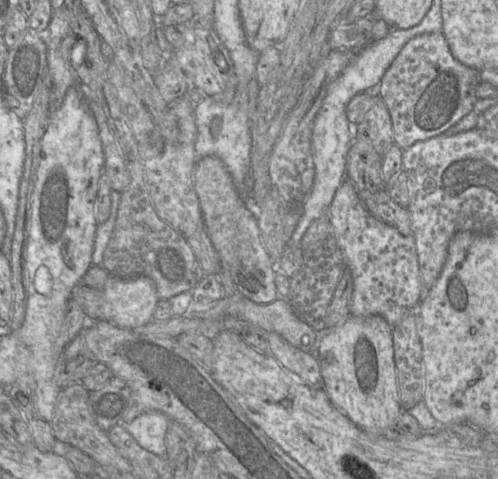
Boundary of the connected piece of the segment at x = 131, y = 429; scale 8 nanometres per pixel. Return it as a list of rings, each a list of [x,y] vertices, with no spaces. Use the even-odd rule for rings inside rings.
[[[149,411],[136,417],[130,423],[121,419],[118,423],[123,426],[145,450],[157,456],[166,455],[166,432],[170,420],[159,411]]]

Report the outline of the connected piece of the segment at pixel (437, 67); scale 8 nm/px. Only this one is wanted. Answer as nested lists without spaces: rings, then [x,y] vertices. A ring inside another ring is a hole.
[[[442,32],[421,34],[409,40],[378,84],[378,95],[391,117],[394,144],[405,150],[417,142],[429,140],[447,131],[472,111],[477,101],[475,87],[481,82],[479,70],[454,58]]]

